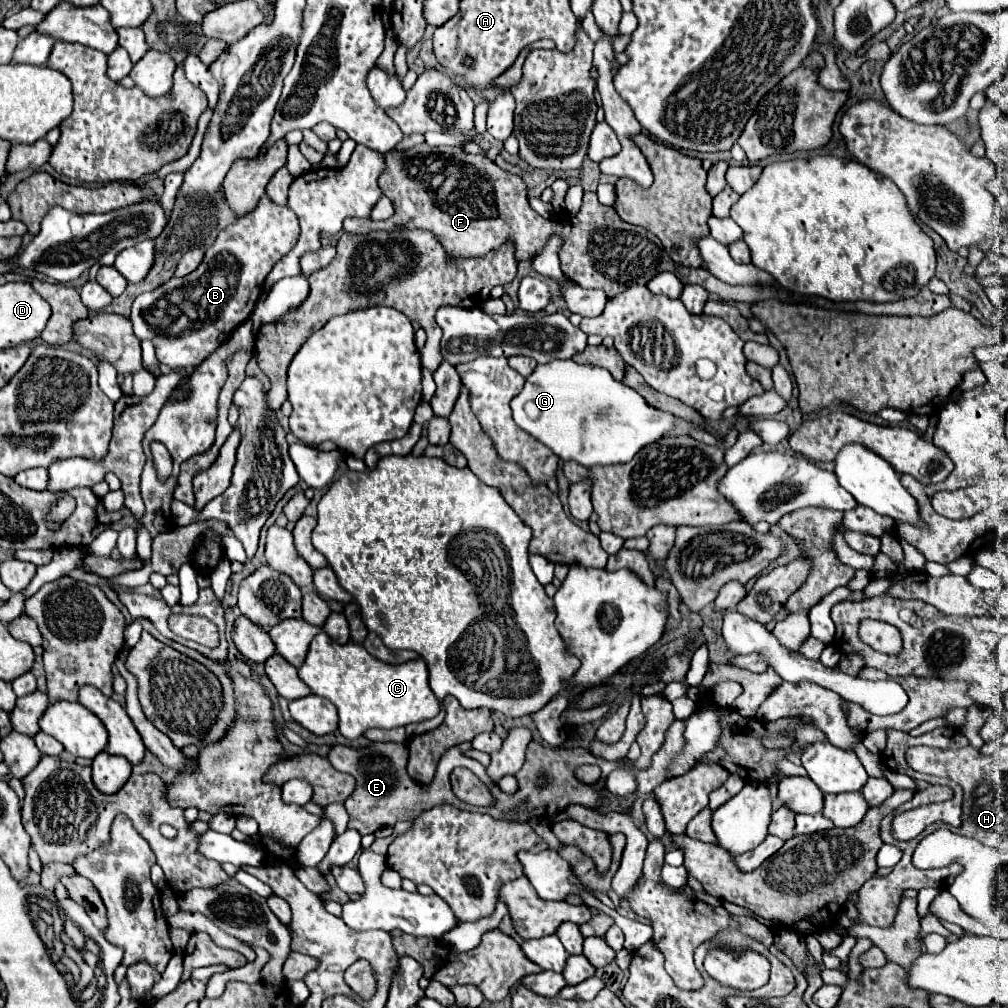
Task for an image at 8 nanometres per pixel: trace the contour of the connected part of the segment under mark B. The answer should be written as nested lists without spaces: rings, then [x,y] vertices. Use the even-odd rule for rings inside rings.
[[[265,194],[253,212],[247,212],[219,232],[193,274],[171,278],[163,286],[135,298],[129,316],[135,336],[139,340],[151,340],[157,360],[173,370],[201,364],[205,356],[215,352],[251,316],[267,274],[295,246],[297,236],[297,216],[287,206],[271,202]],[[235,236],[241,240],[235,240]]]

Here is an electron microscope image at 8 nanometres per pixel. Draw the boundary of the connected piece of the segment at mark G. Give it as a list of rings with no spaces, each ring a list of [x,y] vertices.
[[[573,360],[537,366],[523,390],[511,400],[511,410],[517,426],[551,448],[561,460],[575,460],[581,466],[629,462],[643,446],[663,438],[675,426],[669,412],[651,408],[605,368],[579,366]]]

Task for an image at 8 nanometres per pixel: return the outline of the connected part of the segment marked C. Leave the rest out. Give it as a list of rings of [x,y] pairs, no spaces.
[[[321,632],[313,638],[299,676],[313,694],[325,696],[337,706],[339,732],[349,740],[359,738],[369,728],[399,728],[439,714],[439,700],[429,688],[427,664],[421,658],[397,666],[385,664],[371,656],[363,644],[339,644]]]

